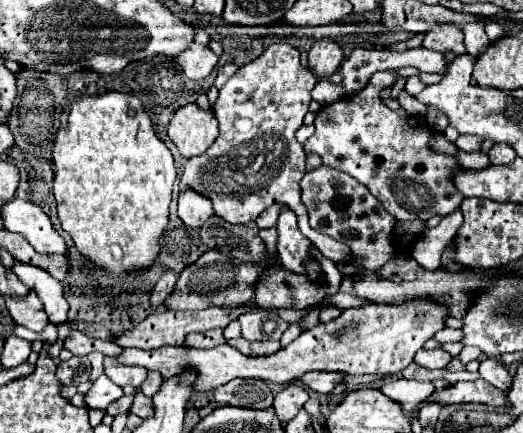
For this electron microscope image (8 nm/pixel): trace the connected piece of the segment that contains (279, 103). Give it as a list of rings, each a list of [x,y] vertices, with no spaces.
[[[278,42],[268,46],[256,60],[244,64],[238,68],[234,76],[226,80],[226,84],[220,88],[218,100],[214,102],[214,116],[220,124],[220,134],[214,140],[214,144],[200,156],[188,158],[184,166],[184,174],[180,180],[180,192],[186,188],[206,196],[214,204],[214,214],[224,218],[228,224],[246,224],[260,216],[262,210],[266,210],[272,204],[284,204],[292,208],[298,216],[298,227],[322,253],[323,256],[335,263],[345,261],[351,256],[350,248],[343,242],[334,240],[318,230],[314,230],[309,224],[307,210],[300,200],[300,186],[298,182],[304,176],[304,148],[296,140],[296,130],[302,126],[302,120],[308,112],[308,106],[312,102],[310,92],[314,88],[317,79],[301,65],[300,53],[286,42]]]

